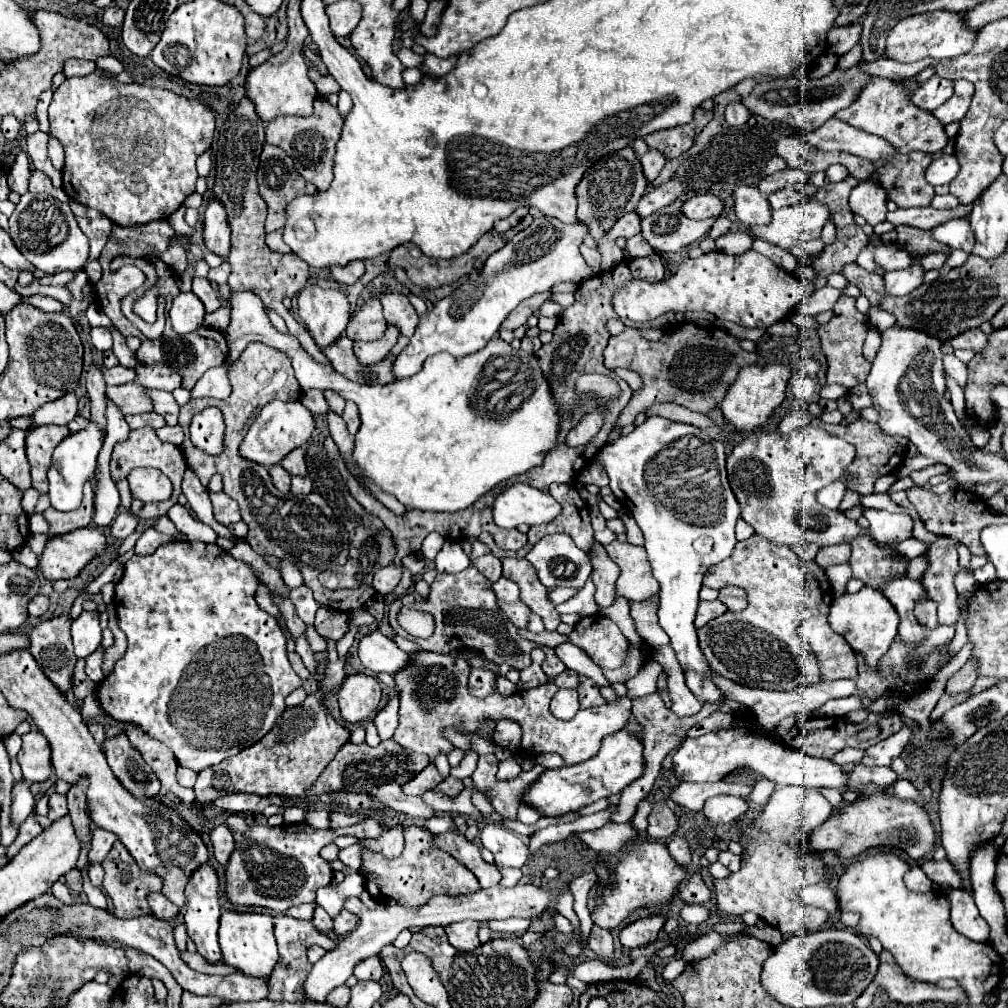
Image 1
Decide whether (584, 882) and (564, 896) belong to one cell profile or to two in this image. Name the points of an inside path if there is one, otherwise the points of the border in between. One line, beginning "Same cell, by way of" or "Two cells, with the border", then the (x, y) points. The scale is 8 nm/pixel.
Two cells, with the border (568, 888), (572, 891), (572, 895), (574, 897), (573, 908), (576, 912), (576, 915), (578, 916), (580, 936)

